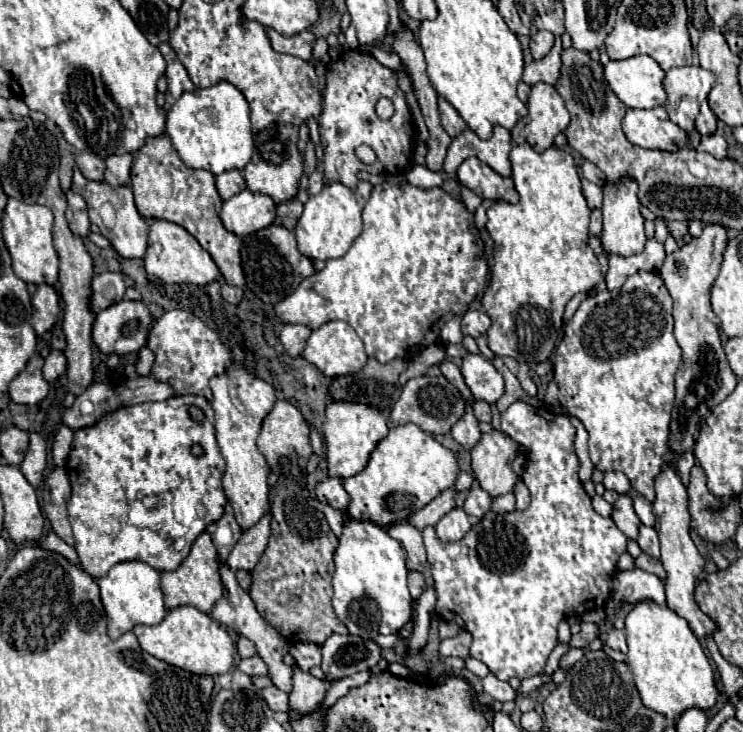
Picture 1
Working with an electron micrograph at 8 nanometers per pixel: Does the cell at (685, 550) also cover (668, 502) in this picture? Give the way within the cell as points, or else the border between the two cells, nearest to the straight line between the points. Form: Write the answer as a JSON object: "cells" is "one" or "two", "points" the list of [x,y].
{"cells":"one","points":[[686,550]]}

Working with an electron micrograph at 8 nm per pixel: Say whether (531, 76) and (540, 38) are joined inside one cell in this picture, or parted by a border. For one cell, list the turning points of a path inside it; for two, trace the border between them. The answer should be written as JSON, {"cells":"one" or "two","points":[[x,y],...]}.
{"cells":"two","points":[[534,60],[542,60],[543,58],[547,57],[547,54],[551,53],[551,50],[554,46],[554,41],[556,40],[555,36]]}

